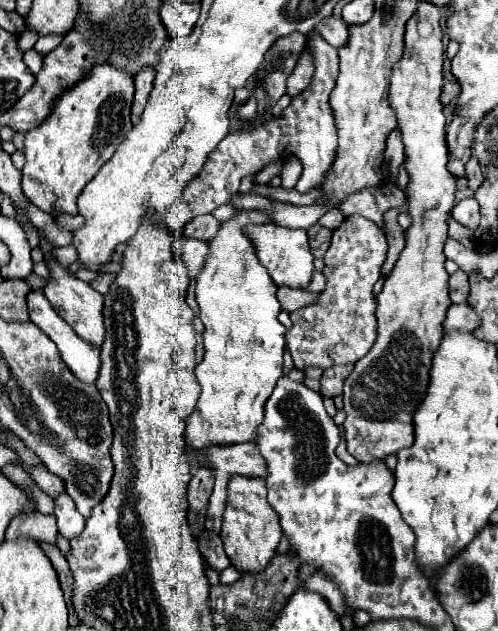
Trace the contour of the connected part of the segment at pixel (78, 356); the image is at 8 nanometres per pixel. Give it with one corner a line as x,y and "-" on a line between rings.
31,291
27,295
27,311
31,323
35,323
57,345
73,375
85,383
95,383
101,365
101,351
89,349
89,345
85,345
85,341
81,341
77,333
73,333
73,329
69,329
69,325
65,325
57,313
53,313
53,307
43,291

